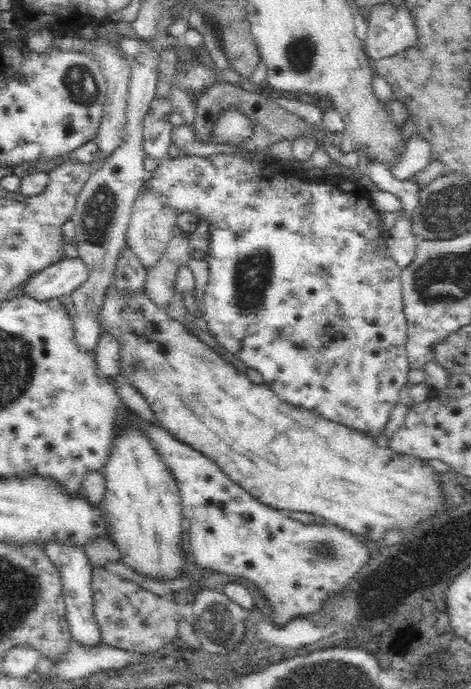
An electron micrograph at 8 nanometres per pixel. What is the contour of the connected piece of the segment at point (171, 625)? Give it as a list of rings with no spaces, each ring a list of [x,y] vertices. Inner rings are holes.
[[[95,566],[91,576],[91,589],[95,617],[102,631],[102,641],[107,646],[146,655],[149,651],[160,650],[179,636],[179,605],[166,602],[166,598],[162,600],[157,594],[150,594],[150,591],[134,580],[127,579],[118,572]],[[166,610],[170,610],[170,614]]]

